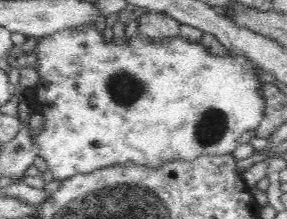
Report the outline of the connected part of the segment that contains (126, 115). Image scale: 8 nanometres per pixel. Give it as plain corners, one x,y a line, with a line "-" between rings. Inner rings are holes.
88,19
79,25
66,25
56,29
46,36
36,37
34,42
34,54
36,54
36,70
39,76
38,84
32,88
24,89
22,96
24,101
32,109
33,114
42,116
42,124
38,132
30,128
31,143
38,154
48,163
48,169
52,171
55,179
60,181
68,180
76,175
94,172
98,168
114,166
114,164
124,164
124,162
137,162
146,166
158,166
166,160
172,158
198,158
206,154
228,154
234,152
242,144
249,143
257,137
262,122
267,116
267,84
262,82
262,67
250,57
239,55
238,53
212,54
210,48
199,40
188,40
186,37
164,37
154,39
150,35
126,36
116,38
109,31
102,31
96,26
96,19

